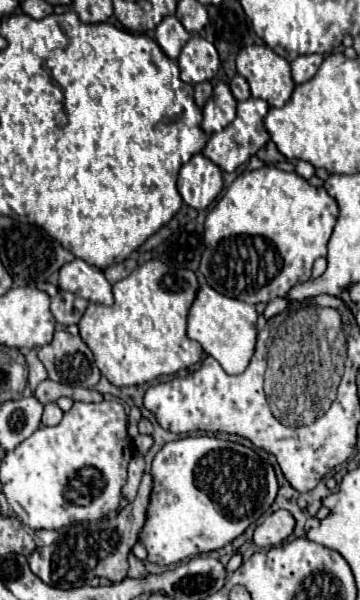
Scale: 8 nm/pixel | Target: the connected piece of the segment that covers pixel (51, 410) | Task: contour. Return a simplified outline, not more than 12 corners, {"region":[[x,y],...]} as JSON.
{"region":[[47,403],[41,425],[59,425],[63,411]]}

